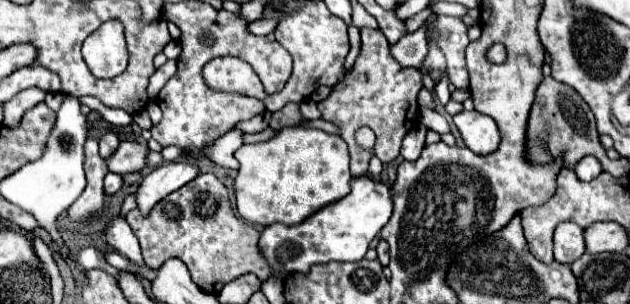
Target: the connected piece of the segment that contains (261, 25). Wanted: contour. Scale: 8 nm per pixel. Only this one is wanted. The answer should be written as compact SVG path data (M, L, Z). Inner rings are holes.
M257 19L257 21L249 23L247 29L249 29L249 33L253 33L253 35L269 35L269 33L273 33L273 29L275 29L273 25L275 25L273 19Z

